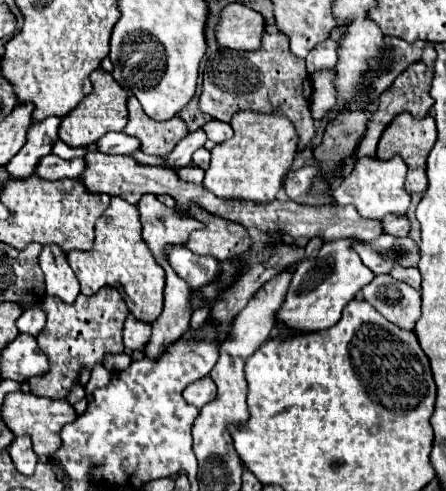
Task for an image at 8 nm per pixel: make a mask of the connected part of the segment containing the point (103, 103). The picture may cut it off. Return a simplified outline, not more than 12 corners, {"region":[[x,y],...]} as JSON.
{"region":[[102,68],[92,94],[64,116],[58,136],[94,144],[128,122],[128,92]]}

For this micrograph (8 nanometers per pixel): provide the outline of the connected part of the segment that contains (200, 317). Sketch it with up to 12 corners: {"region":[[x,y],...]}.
{"region":[[202,306],[192,312],[190,328],[200,328],[208,320],[212,306]]}

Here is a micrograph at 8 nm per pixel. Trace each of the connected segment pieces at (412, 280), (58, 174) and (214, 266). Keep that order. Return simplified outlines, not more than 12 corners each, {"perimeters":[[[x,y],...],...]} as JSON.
{"perimeters":[[[392,268],[388,274],[420,290],[418,268]],[[48,154],[36,166],[46,180],[78,178],[84,158],[62,160]],[[168,246],[174,272],[194,290],[220,278],[220,262],[186,246]]]}

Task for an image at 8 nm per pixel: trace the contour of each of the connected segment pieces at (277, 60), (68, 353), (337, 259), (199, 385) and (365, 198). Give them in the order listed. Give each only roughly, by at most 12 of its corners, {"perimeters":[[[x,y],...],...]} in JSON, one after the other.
{"perimeters":[[[282,32],[260,50],[220,48],[202,66],[200,110],[286,114],[316,134],[312,80]],[[108,286],[48,296],[36,340],[50,372],[28,384],[64,400],[82,366],[124,352],[128,306]],[[348,238],[298,262],[282,338],[330,328],[374,274]],[[210,376],[192,382],[184,390],[188,404],[202,408],[216,398]],[[360,158],[332,192],[362,218],[406,214],[406,164]]]}

